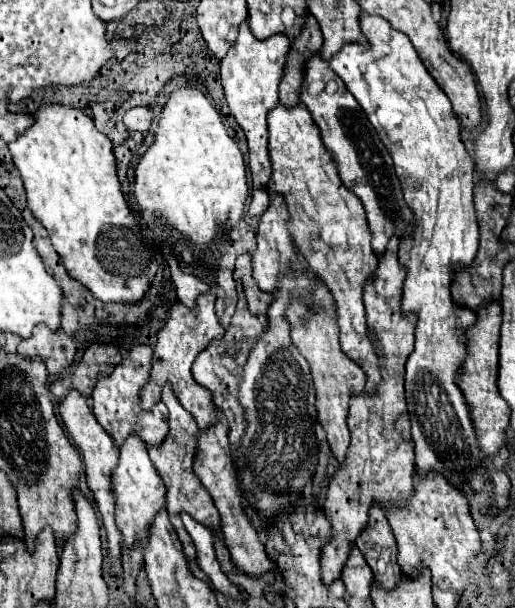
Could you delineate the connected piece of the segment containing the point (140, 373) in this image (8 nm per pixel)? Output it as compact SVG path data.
M147 345L133 347L129 357L123 359L123 363L119 363L111 375L99 375L97 387L91 395L93 413L95 413L97 421L101 423L101 427L105 431L109 431L109 435L117 447L121 447L121 443L131 435L137 435L143 439L143 443L155 447L155 445L161 445L169 433L169 423L167 423L169 411L163 403L157 403L153 407L153 411L143 411L139 405L139 391L149 381L151 359L153 359L151 347L147 347Z

